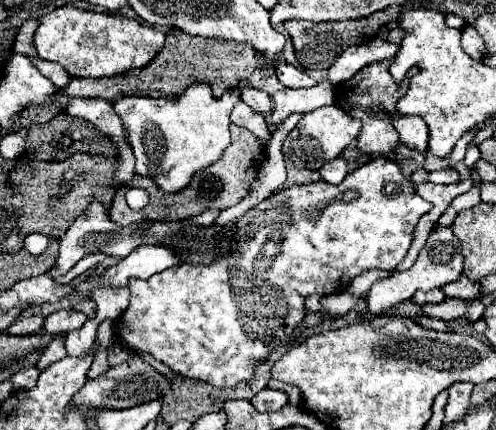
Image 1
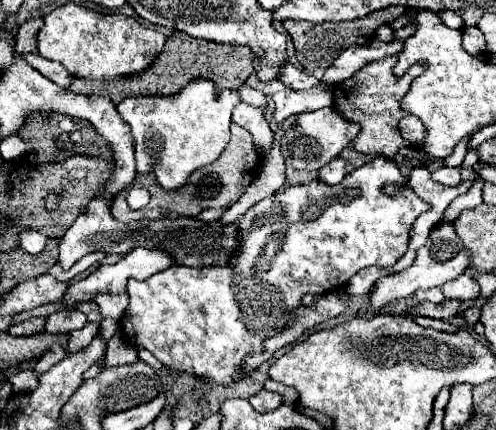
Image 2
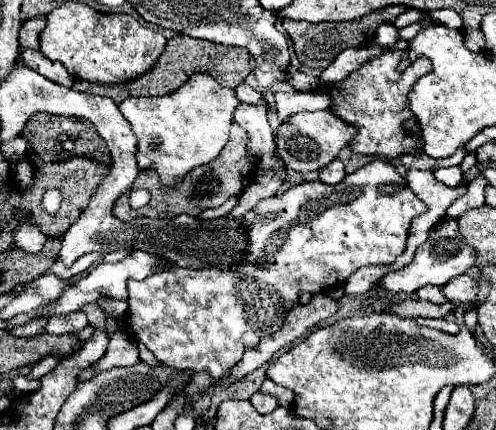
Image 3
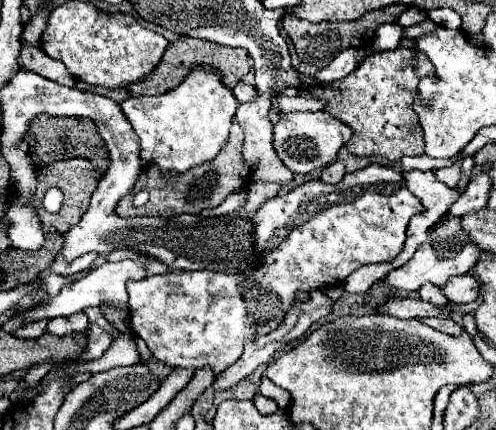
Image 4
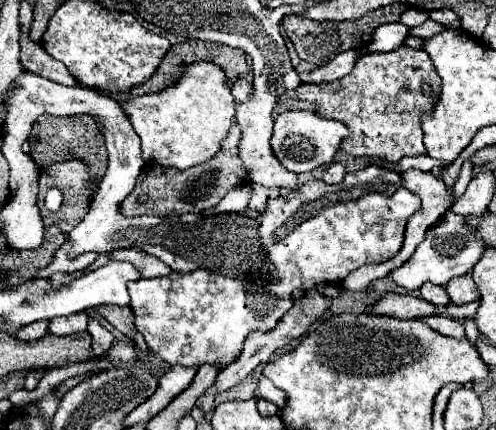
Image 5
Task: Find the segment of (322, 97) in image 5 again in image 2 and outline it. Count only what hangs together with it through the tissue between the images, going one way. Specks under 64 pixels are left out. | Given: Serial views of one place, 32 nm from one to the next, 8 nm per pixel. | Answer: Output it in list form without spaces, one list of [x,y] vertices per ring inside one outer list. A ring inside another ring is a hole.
[[[398,54],[370,62],[364,68],[360,68],[352,78],[348,78],[342,84],[336,84],[332,88],[336,110],[342,112],[342,116],[346,116],[348,120],[354,120],[360,124],[360,134],[354,140],[354,148],[362,154],[392,158],[402,146],[410,146],[398,132],[398,120],[408,116],[400,108],[400,100],[410,90],[410,82],[424,72],[424,66],[414,64],[402,78],[396,78],[392,74],[392,66],[396,64],[396,58],[398,58]]]

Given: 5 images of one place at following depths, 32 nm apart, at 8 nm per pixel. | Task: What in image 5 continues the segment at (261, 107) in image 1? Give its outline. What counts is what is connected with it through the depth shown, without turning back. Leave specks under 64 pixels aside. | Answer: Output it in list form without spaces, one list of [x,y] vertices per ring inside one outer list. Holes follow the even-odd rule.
[[[244,78],[236,80],[236,84],[232,86],[232,94],[236,98],[236,102],[246,102],[252,96],[252,84],[246,82]]]

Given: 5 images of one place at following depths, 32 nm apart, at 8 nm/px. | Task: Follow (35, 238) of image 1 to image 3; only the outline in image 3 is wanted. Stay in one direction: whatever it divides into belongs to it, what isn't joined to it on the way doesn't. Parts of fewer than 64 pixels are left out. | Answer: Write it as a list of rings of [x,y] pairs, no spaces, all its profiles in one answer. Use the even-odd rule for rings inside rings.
[[[20,222],[18,230],[14,232],[14,242],[16,242],[18,248],[36,254],[36,252],[40,252],[44,248],[46,236],[36,226],[32,226],[30,222]]]

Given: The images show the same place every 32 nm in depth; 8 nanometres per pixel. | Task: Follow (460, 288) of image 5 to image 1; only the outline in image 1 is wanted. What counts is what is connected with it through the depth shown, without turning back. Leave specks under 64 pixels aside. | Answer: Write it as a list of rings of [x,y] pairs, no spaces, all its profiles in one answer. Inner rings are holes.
[[[460,276],[456,282],[450,282],[442,288],[442,292],[448,298],[462,298],[462,300],[474,300],[476,294],[480,294],[480,284],[468,280],[466,276]]]

